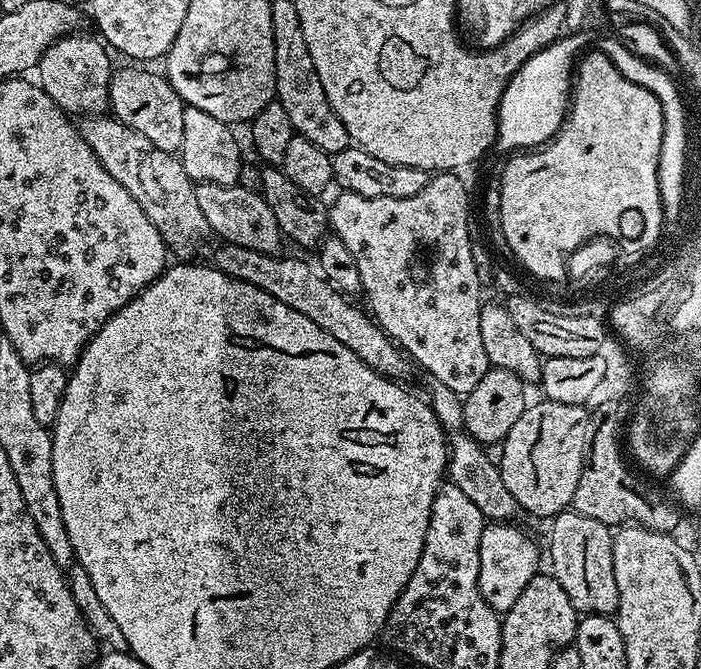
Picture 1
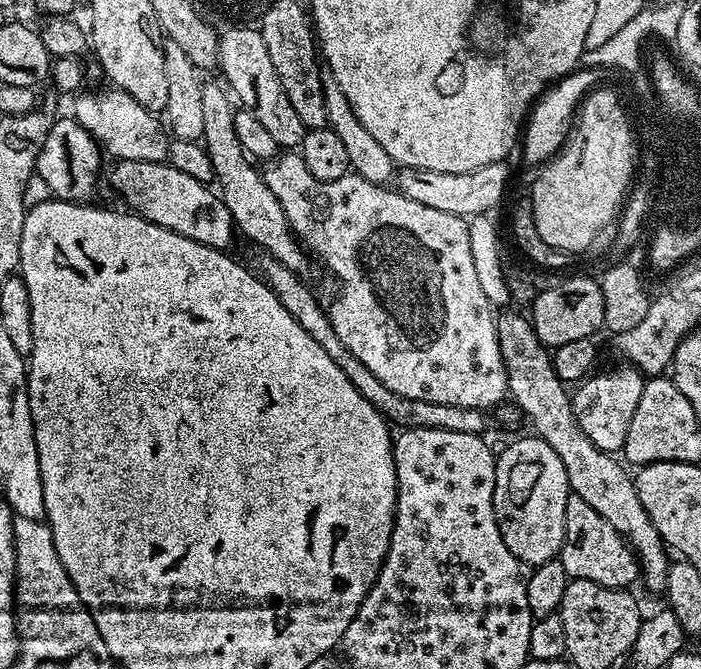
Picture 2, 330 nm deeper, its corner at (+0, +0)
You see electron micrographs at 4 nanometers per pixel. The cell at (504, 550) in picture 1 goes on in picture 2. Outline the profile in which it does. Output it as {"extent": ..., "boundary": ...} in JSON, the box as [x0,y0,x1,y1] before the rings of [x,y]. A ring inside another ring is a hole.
{"extent":[494,434,570,566],"boundary":[[[535,434],[516,440],[496,462],[494,510],[502,542],[523,564],[535,566],[557,559],[564,544],[566,502],[570,495],[566,466],[550,450],[545,440]]]}

